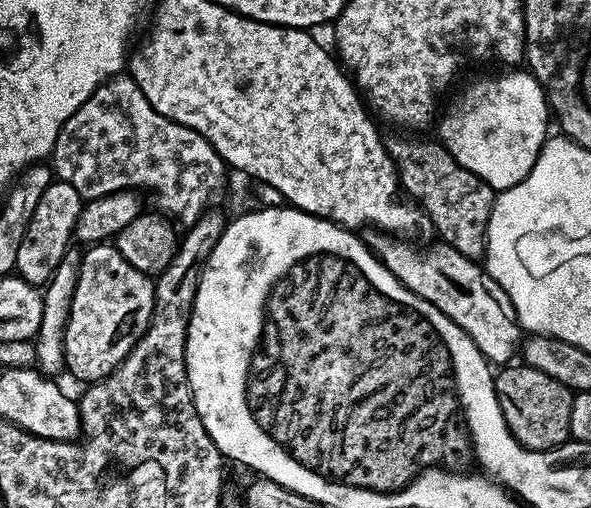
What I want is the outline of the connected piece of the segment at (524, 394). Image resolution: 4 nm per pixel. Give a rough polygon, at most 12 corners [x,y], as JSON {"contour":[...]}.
{"contour":[[525,362],[494,376],[508,430],[543,452],[571,439],[574,393]]}

